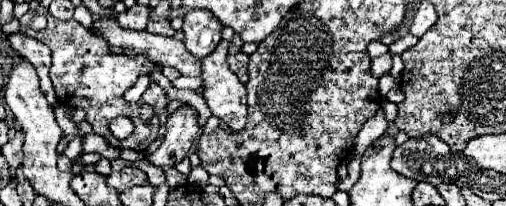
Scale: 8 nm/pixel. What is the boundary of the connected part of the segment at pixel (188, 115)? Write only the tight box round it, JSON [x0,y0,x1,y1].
[146,105,200,171]

